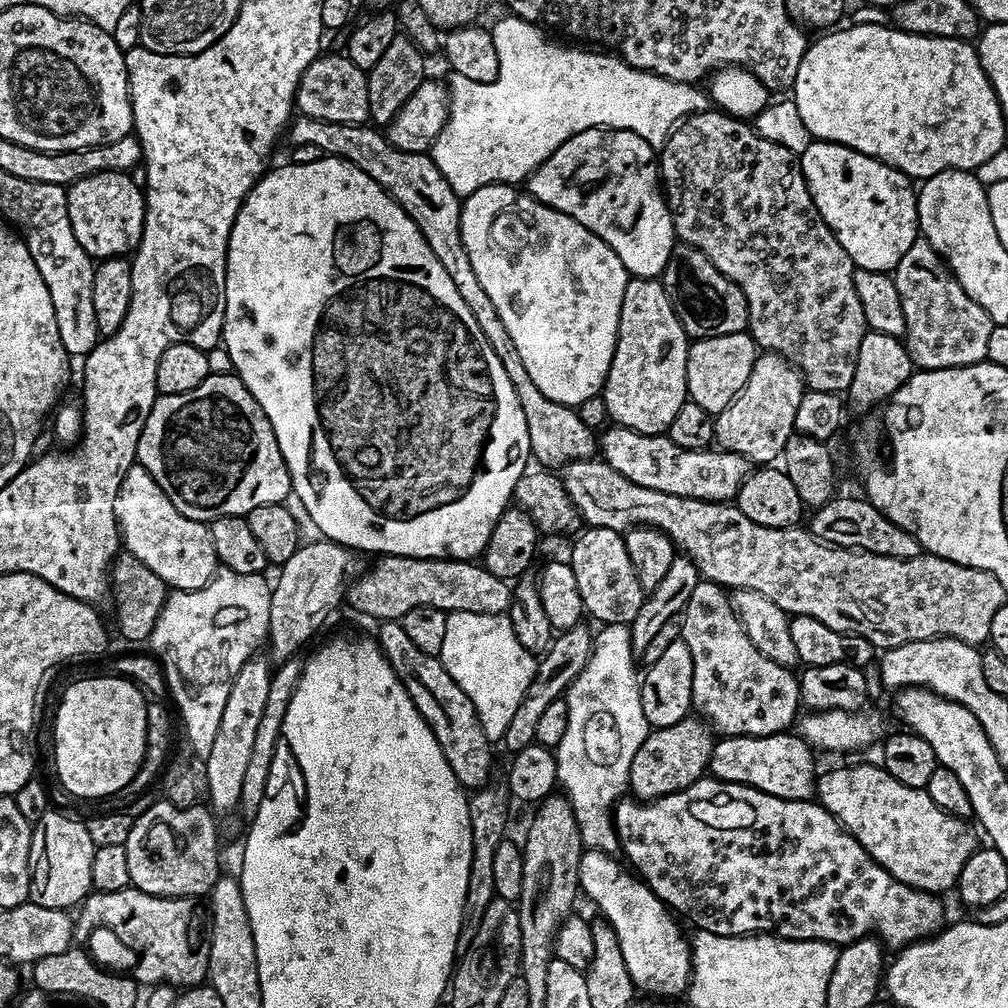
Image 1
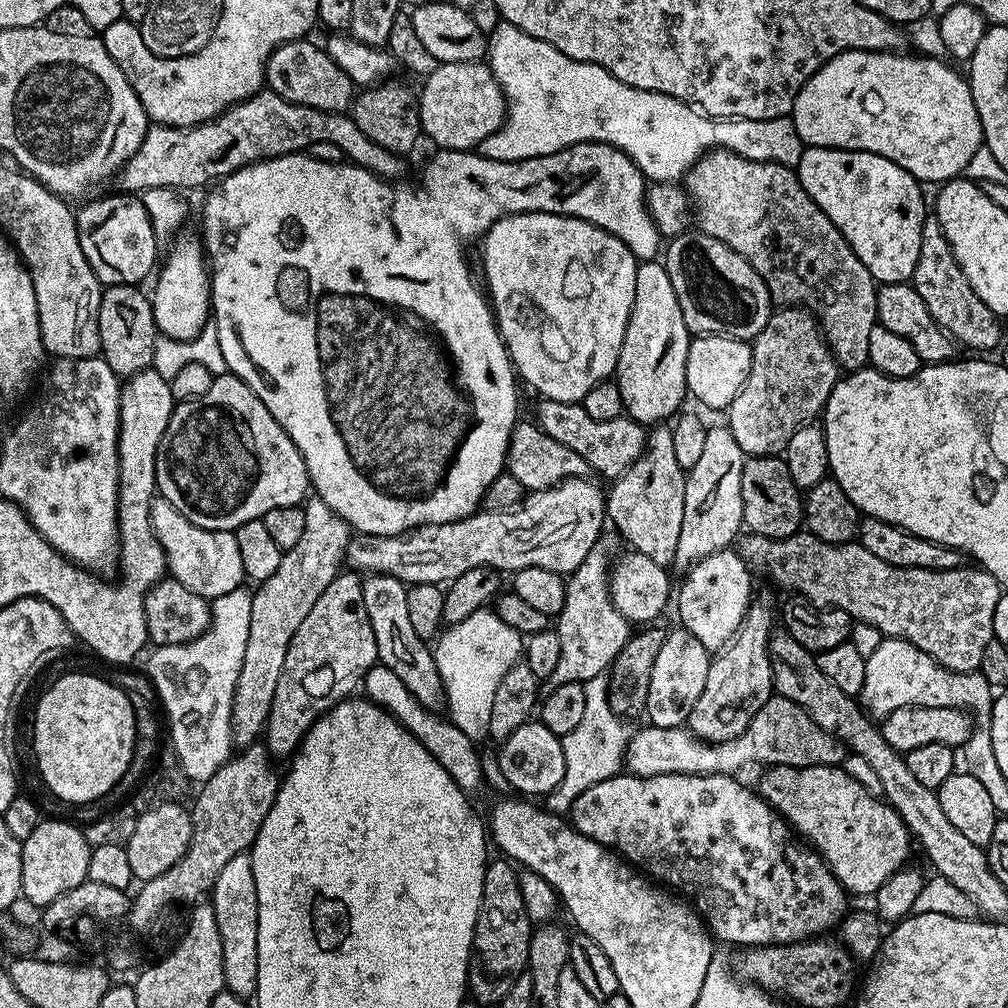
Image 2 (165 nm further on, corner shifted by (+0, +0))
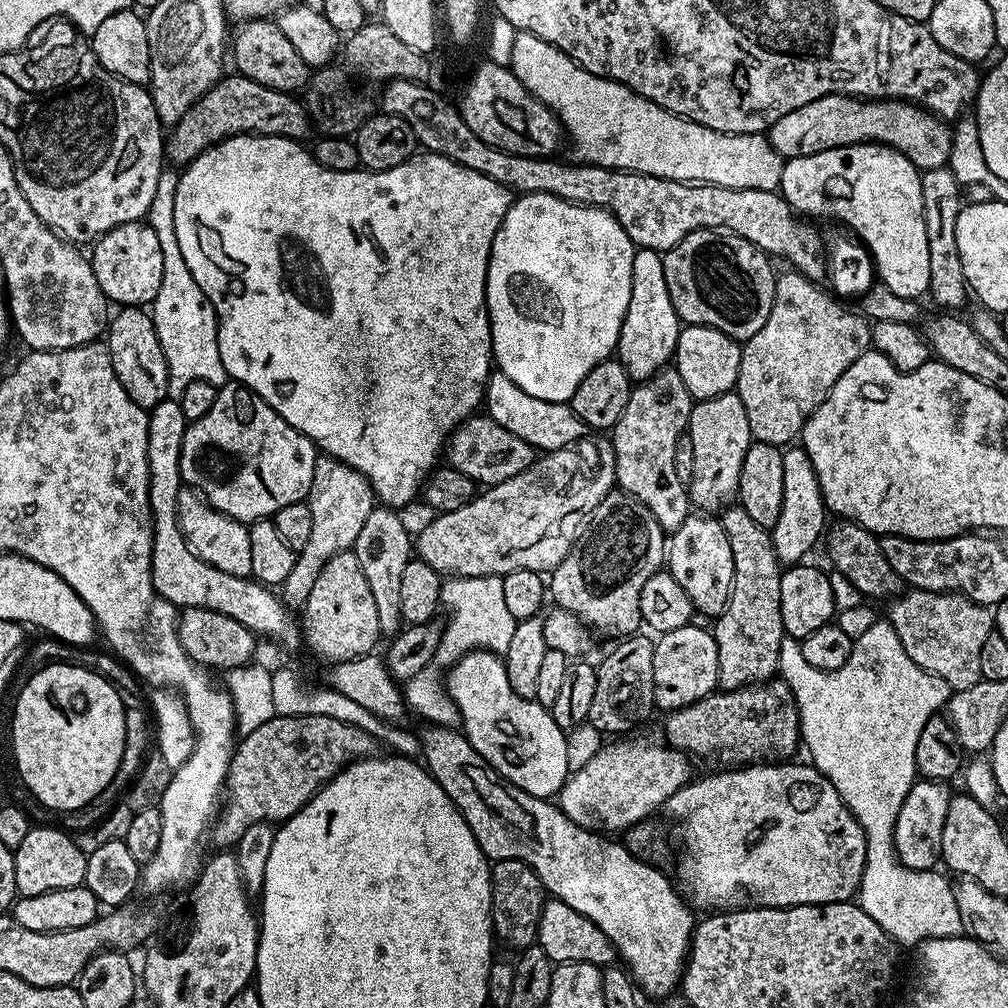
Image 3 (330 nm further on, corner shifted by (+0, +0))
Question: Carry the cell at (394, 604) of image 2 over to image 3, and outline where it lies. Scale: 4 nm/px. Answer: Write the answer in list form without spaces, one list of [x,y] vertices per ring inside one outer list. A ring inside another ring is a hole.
[[[373,507],[370,518],[366,518],[354,545],[356,557],[362,566],[362,574],[366,574],[366,583],[370,586],[370,594],[374,594],[374,607],[378,610],[380,630],[384,634],[388,632],[395,634],[401,631],[402,570],[406,570],[414,552],[413,537],[411,535],[408,537],[408,528],[400,516],[403,515],[395,508]]]

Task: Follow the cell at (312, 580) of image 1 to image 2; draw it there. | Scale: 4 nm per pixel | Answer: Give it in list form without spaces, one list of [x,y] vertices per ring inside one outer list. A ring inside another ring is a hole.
[[[579,476],[563,480],[541,492],[528,492],[519,505],[510,512],[486,512],[477,510],[472,515],[449,524],[427,524],[407,534],[398,536],[357,535],[348,541],[346,564],[360,574],[393,576],[405,586],[413,584],[447,585],[466,570],[490,568],[504,574],[514,574],[519,568],[538,566],[561,574],[571,574],[590,554],[594,542],[606,528],[606,492],[591,484],[591,479]]]

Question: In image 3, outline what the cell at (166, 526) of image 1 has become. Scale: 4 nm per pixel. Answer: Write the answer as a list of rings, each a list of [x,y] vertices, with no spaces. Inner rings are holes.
[[[182,486],[178,490],[178,502],[176,503],[178,514],[178,526],[191,546],[192,553],[202,562],[222,570],[226,574],[234,574],[245,578],[251,577],[250,566],[250,534],[249,525],[242,520],[235,520],[218,511],[208,504],[207,498],[192,488]]]

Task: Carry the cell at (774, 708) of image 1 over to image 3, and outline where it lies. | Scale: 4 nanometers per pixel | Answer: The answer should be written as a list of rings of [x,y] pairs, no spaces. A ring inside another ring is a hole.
[[[689,514],[686,522],[678,526],[678,530],[671,533],[666,544],[666,570],[686,590],[693,609],[709,618],[723,614],[728,605],[728,599],[734,586],[734,554],[730,550],[730,538],[726,538],[726,530],[720,525],[719,519],[712,514]]]

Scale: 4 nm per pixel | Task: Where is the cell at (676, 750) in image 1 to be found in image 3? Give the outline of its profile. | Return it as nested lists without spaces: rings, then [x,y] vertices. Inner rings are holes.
[[[729,506],[719,517],[734,554],[734,586],[726,610],[715,617],[718,646],[718,684],[731,690],[765,683],[780,671],[780,651],[786,633],[782,626],[782,565],[774,550],[772,533],[758,526],[739,506]]]

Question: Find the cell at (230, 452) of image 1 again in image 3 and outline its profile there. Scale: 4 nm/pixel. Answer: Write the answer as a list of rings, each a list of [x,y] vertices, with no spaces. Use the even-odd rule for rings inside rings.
[[[225,382],[219,385],[214,406],[202,414],[202,418],[189,423],[186,434],[182,438],[182,458],[180,459],[180,478],[187,487],[192,488],[195,492],[200,492],[208,500],[210,506],[214,506],[218,511],[225,512],[230,518],[251,522],[253,520],[263,520],[271,518],[275,512],[282,510],[282,506],[290,506],[290,502],[299,500],[307,501],[308,491],[314,482],[314,462],[318,455],[318,449],[310,438],[306,438],[294,426],[290,426],[286,421],[270,407],[262,397],[251,390],[244,384],[235,382]]]

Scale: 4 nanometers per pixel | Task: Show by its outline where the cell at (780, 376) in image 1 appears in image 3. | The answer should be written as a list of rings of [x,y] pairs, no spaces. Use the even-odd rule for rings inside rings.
[[[781,271],[776,277],[776,293],[770,306],[770,318],[766,326],[749,340],[743,341],[735,392],[746,406],[746,418],[750,418],[753,441],[762,444],[788,446],[804,431],[804,423],[812,417],[812,411],[830,394],[834,382],[842,378],[844,371],[863,352],[870,348],[870,324],[859,311],[843,308],[831,291],[823,292],[821,285],[812,283],[801,272]]]

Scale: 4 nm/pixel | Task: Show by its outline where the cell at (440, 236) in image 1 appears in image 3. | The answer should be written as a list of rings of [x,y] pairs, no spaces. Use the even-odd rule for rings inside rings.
[[[239,74],[225,75],[201,100],[196,100],[177,124],[171,125],[166,136],[166,156],[176,166],[190,163],[211,144],[217,144],[231,136],[251,134],[254,136],[285,136],[291,140],[303,141],[314,125],[308,109],[295,95],[275,92],[250,78]]]

